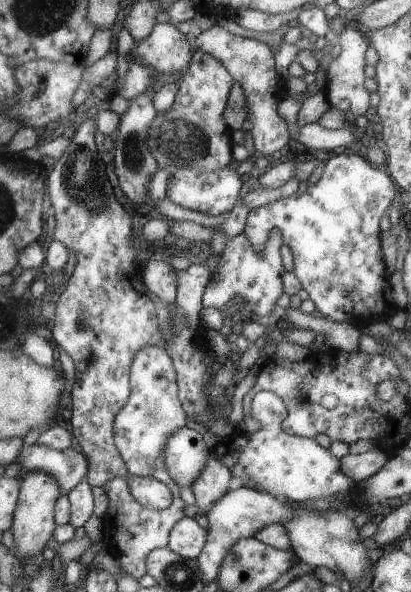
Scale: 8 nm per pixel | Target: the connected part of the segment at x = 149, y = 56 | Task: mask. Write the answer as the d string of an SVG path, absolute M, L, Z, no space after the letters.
M156 22L145 38L133 41L133 47L125 55L125 58L130 63L156 67L163 74L174 73L182 69L185 65L189 65L192 54L193 49L188 39L184 34L180 33L173 23Z

